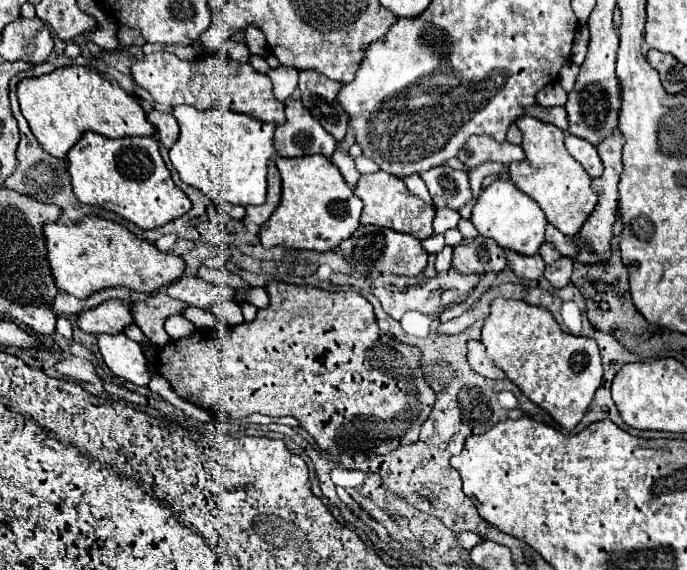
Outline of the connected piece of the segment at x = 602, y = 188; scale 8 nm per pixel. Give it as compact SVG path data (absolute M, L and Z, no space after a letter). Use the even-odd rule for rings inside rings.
M614 131L614 135L610 139L604 139L600 145L598 145L598 155L604 163L604 173L602 177L598 179L592 179L592 189L598 193L598 203L594 207L594 211L590 213L590 217L584 221L582 229L568 237L564 233L560 233L554 225L546 225L546 241L552 243L556 247L556 251L564 257L578 257L580 249L586 247L590 253L594 253L598 257L598 263L604 263L608 261L610 257L610 241L612 241L612 227L616 223L616 217L618 217L618 179L622 175L622 161L620 161L620 155L622 155L622 133L620 131Z

